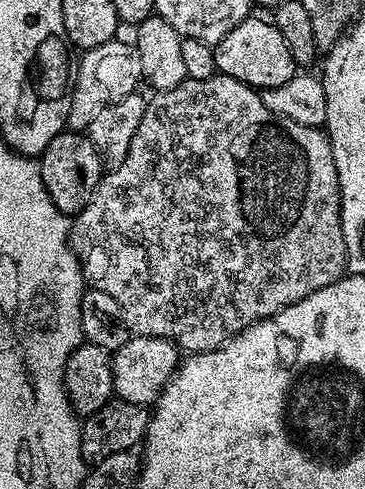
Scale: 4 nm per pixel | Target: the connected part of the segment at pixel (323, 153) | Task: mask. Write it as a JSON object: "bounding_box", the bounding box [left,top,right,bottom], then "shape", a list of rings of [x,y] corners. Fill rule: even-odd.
{"bounding_box":[70,75,348,354],"shape":[[[217,75],[210,79],[187,78],[178,87],[162,89],[147,98],[146,115],[138,123],[138,132],[130,142],[130,151],[118,168],[105,172],[90,203],[75,214],[70,229],[72,250],[84,270],[85,282],[91,288],[106,291],[118,299],[129,334],[138,337],[161,337],[189,354],[210,353],[250,327],[255,321],[272,317],[278,311],[314,295],[322,287],[330,287],[345,276],[348,252],[342,235],[340,218],[340,184],[338,167],[334,167],[334,151],[328,134],[320,127],[306,127],[285,117],[274,115],[266,107],[263,96],[252,86],[233,77]]]}

